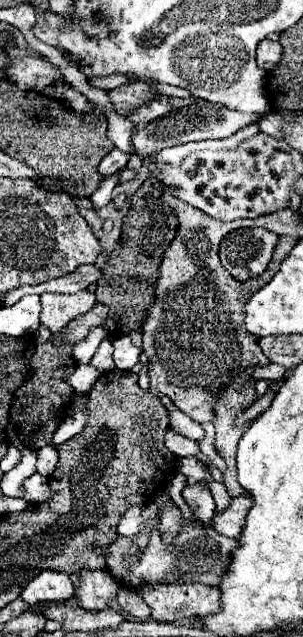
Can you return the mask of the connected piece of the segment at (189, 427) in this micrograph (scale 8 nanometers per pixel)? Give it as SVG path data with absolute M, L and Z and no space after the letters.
M161 395L159 399L161 399L161 403L165 405L165 409L169 411L171 427L173 427L177 433L181 433L181 435L185 435L185 437L189 437L189 439L197 439L197 441L203 437L203 429L201 429L199 423L191 421L187 415L183 415L165 395Z

